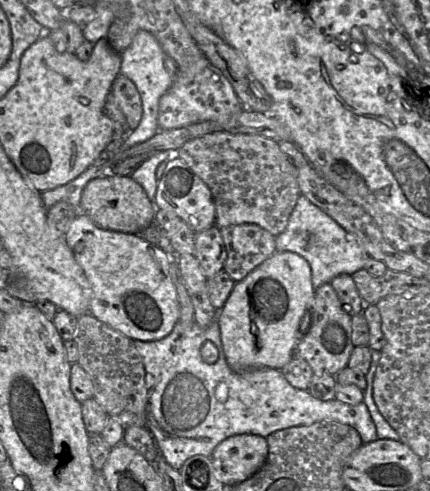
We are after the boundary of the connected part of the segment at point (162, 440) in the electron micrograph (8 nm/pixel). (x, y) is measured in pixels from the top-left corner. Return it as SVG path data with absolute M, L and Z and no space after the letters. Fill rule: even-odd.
M217 317L206 328L200 327L196 322L178 321L166 337L156 341L135 340L134 345L145 367L146 428L151 432L168 464L177 471L192 456L210 457L215 447L230 436L254 434L266 438L278 430L292 426L311 425L322 420L336 420L352 426L359 433L363 444L378 439L376 426L364 402L349 405L336 399L322 401L312 396L308 390L293 387L279 369L233 371L226 361ZM206 341L211 341L218 349L218 359L213 364L205 363L200 355L201 346Z

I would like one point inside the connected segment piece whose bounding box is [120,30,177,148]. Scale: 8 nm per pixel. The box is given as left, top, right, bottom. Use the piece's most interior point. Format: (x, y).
(144, 62)

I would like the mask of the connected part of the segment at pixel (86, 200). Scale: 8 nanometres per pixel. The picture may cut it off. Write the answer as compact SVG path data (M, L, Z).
M109 173L92 179L86 184L81 196L80 212L106 230L139 234L155 222L156 211L156 206L143 187L130 176Z

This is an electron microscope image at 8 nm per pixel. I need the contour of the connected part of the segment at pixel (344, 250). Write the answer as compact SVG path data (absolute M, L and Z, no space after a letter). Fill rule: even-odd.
M300 195L289 217L286 229L275 237L276 251L294 252L309 263L312 284L315 289L330 283L340 274L349 274L363 269L369 255L358 239L343 229L334 219Z

